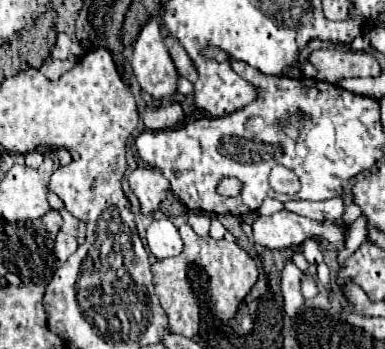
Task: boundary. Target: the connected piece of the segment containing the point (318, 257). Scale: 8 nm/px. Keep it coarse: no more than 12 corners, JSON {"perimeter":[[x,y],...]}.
{"perimeter":[[315,240],[303,242],[303,256],[317,266],[323,262],[321,248]]}

